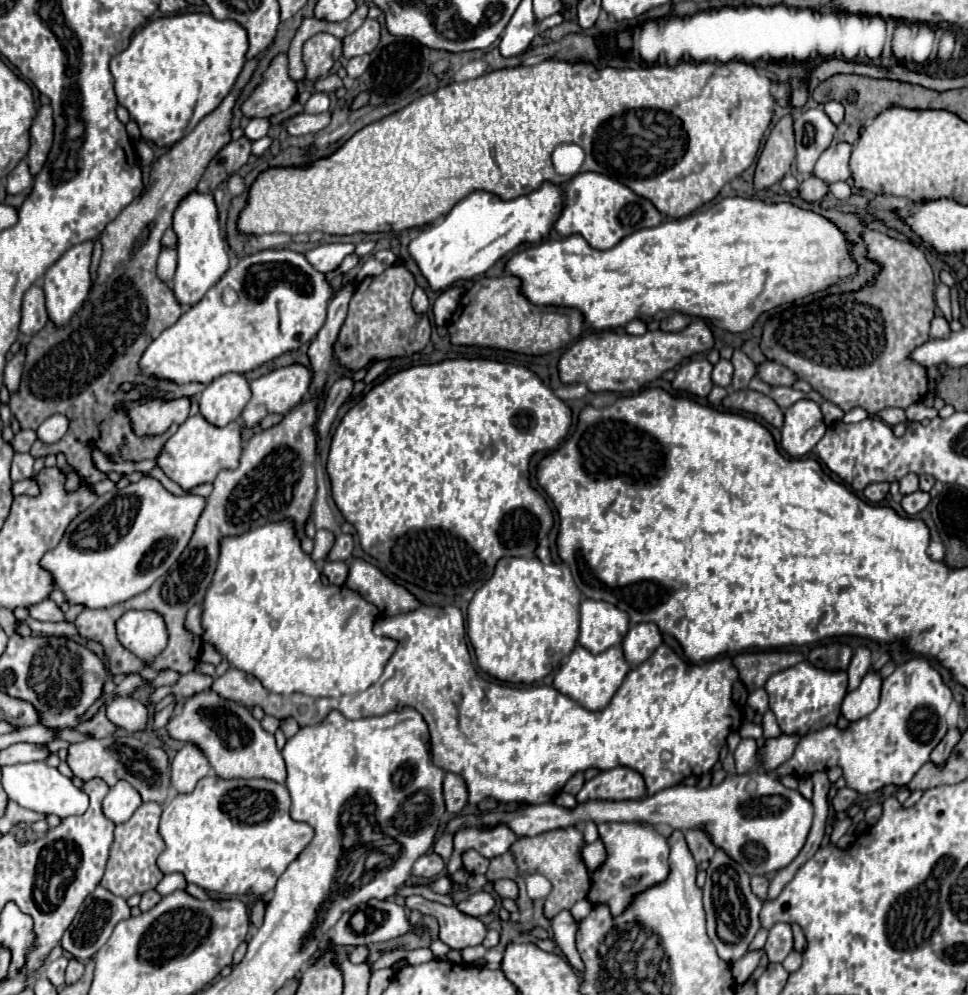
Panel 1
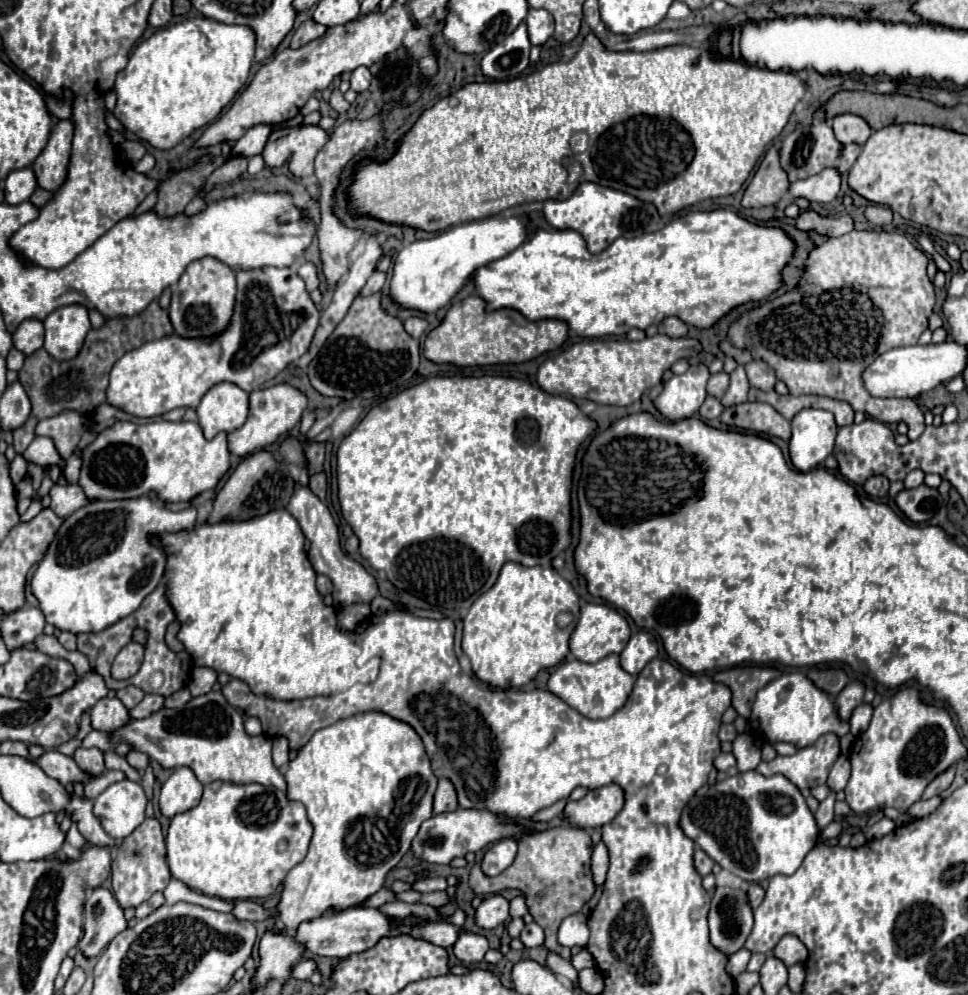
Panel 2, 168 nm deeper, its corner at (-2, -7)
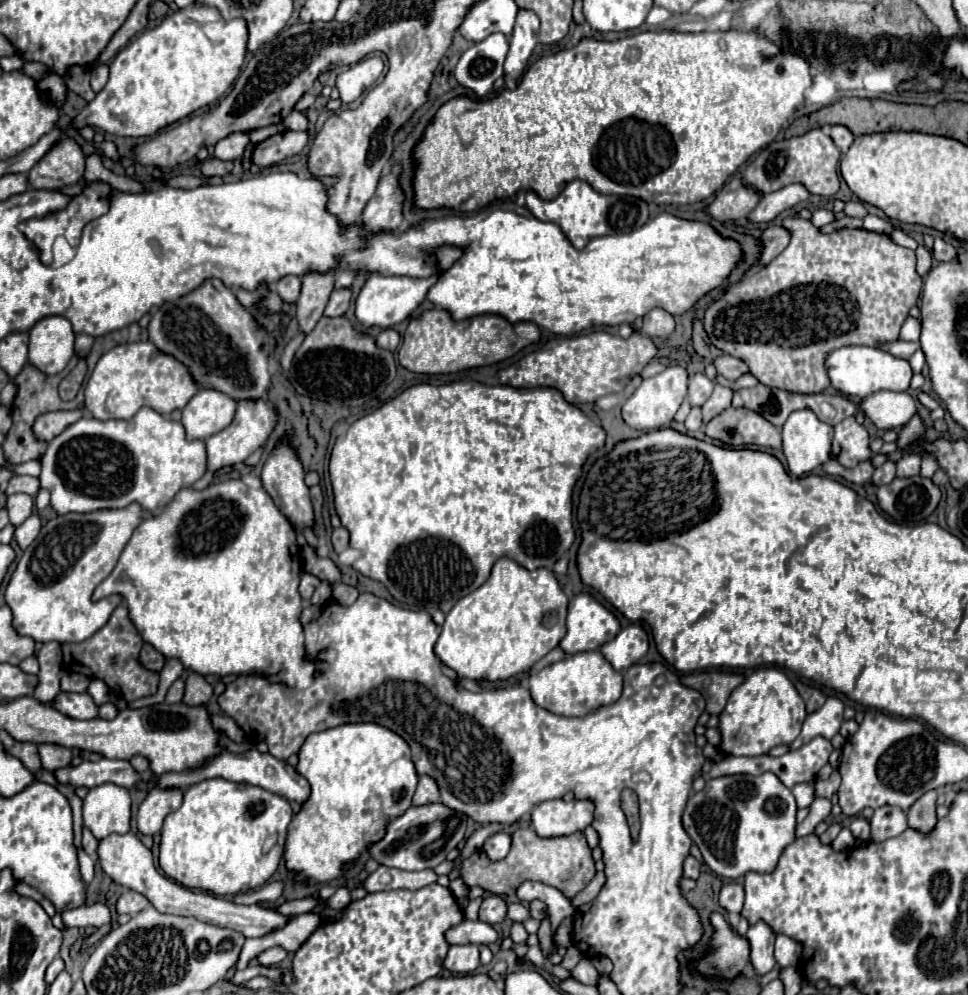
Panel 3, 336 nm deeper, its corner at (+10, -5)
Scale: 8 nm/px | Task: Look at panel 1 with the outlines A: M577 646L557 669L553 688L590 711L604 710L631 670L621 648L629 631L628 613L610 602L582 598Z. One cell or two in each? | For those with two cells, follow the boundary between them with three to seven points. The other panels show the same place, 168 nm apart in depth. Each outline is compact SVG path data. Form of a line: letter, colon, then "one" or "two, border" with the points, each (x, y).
A: two, border (578, 643), (595, 654), (614, 645), (620, 646)

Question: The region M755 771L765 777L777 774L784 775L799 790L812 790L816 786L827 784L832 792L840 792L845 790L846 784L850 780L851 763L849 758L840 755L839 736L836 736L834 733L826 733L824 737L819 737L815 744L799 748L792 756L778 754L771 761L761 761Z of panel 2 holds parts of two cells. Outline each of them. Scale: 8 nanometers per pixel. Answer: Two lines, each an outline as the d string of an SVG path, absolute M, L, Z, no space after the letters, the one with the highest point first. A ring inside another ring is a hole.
M834 733L819 737L815 744L799 748L792 756L778 754L771 761L761 761L757 773L770 777L781 774L799 790L827 784L827 776L840 755L840 739Z
M846 756L837 757L834 766L831 767L827 776L827 785L833 792L845 790L846 784L850 780L851 763Z

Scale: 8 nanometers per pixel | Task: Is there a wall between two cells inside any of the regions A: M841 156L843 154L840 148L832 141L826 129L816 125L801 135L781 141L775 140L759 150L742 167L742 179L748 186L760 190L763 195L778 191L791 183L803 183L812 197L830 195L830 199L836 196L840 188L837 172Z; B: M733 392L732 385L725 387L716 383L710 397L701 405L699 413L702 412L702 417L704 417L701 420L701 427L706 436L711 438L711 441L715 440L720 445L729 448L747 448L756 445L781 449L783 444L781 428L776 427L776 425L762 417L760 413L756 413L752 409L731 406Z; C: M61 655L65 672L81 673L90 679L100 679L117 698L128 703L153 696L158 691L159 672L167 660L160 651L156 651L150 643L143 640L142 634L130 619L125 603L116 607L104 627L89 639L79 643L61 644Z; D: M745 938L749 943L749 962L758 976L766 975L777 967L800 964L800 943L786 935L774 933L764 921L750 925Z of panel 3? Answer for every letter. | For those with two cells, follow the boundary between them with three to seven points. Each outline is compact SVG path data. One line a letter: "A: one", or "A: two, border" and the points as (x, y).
A: one
B: two, border (731, 406), (728, 406), (702, 424)
C: two, border (145, 642), (139, 651), (139, 660), (148, 668), (158, 672)
D: two, border (777, 934), (774, 940), (773, 957), (778, 966)

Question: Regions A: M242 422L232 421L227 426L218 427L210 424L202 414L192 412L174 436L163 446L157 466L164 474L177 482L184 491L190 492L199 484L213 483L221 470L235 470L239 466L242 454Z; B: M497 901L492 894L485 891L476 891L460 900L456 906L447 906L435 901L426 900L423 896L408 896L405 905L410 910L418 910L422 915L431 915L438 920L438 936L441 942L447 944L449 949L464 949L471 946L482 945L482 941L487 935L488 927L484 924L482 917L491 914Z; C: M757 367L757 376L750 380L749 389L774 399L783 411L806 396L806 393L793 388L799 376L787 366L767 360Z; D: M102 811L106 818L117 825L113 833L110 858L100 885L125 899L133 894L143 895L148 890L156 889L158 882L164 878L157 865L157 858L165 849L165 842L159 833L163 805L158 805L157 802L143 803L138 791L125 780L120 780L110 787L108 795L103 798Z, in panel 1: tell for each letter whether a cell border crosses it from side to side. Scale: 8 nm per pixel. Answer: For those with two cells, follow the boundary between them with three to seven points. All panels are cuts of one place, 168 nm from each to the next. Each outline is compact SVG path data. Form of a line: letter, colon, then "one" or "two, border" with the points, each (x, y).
A: one
B: two, border (454, 906), (468, 915), (481, 918)
C: two, border (757, 376), (771, 385), (792, 387)
D: two, border (143, 803), (125, 821), (121, 821), (117, 825)

